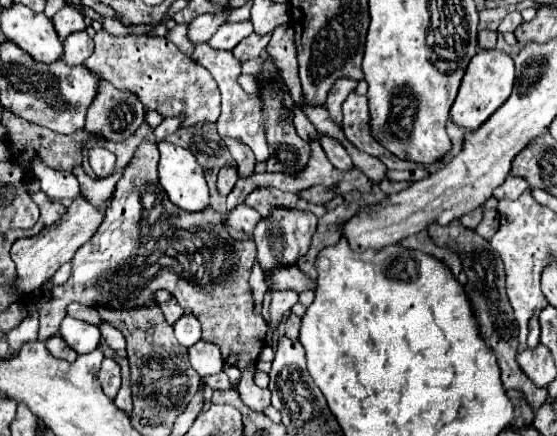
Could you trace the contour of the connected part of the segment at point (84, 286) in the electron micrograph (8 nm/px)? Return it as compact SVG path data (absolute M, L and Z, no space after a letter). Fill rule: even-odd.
M143 142L135 156L131 158L123 178L119 180L115 188L115 198L113 204L93 236L89 244L83 244L71 262L71 278L67 284L57 286L51 290L51 300L43 304L39 310L39 340L45 342L53 334L57 334L59 322L65 318L67 306L71 302L79 304L89 304L93 308L97 306L109 306L115 310L123 308L139 308L145 304L153 304L153 292L167 288L171 294L175 294L177 302L189 302L191 310L197 312L197 318L203 326L203 340L213 342L221 348L221 356L225 362L235 364L241 372L241 400L251 404L257 402L257 410L261 412L263 408L269 406L271 402L271 392L259 388L253 382L253 370L255 370L255 360L259 358L261 348L265 346L265 332L267 332L267 322L265 318L257 316L253 312L253 294L249 288L249 274L255 264L255 242L251 238L247 240L235 240L227 234L227 230L221 224L219 212L213 208L205 208L205 212L181 212L171 200L165 196L165 190L159 184L157 176L157 162L159 162L159 152L157 144Z

